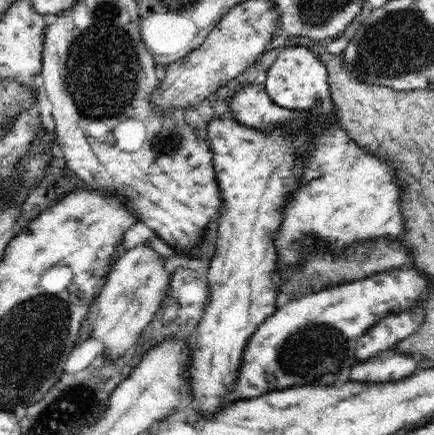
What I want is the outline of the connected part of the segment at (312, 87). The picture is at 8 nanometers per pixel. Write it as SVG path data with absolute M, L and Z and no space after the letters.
M290 44L282 49L267 72L266 92L284 108L306 111L318 102L330 100L328 69L322 59L306 46Z

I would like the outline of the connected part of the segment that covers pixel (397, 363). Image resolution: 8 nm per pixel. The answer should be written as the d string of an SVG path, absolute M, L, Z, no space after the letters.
M394 354L390 358L374 360L374 362L362 362L352 368L350 380L364 380L364 382L396 382L406 376L410 376L416 368L416 362L412 356L406 354Z

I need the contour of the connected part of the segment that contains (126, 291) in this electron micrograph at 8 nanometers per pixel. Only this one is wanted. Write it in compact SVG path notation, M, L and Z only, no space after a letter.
M156 241L141 243L127 250L99 286L96 294L98 314L92 322L91 337L103 342L103 352L108 359L118 359L134 351L140 332L150 324L166 296L172 274L168 274L164 267L166 259L154 250Z

